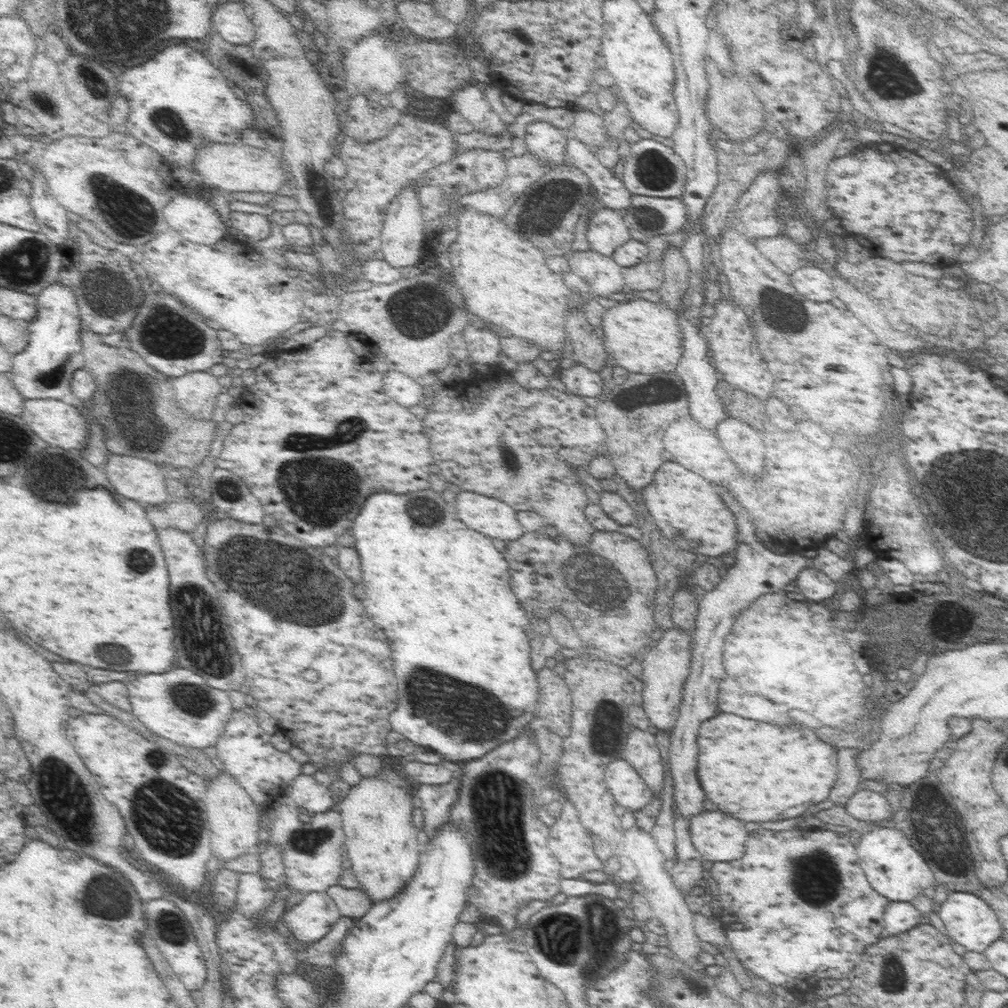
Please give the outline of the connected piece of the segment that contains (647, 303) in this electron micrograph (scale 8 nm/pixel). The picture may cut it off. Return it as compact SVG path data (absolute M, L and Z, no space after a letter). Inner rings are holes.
M643 294L642 300L618 302L608 308L600 325L608 359L627 372L658 374L672 372L680 360L680 338L676 336L676 314L655 298ZM660 302L660 304L658 304Z

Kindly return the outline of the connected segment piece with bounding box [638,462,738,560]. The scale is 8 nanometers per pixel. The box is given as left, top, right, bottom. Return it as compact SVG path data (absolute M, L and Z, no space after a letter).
M664 462L656 472L654 482L642 490L642 496L646 506L642 506L644 504L642 498L639 498L638 506L650 510L658 528L664 532L668 540L680 542L682 548L694 550L694 553L702 559L720 560L720 556L734 553L730 552L736 546L736 532L738 532L736 524L732 522L734 514L726 508L722 498L716 494L714 486L702 476L682 468L676 462Z

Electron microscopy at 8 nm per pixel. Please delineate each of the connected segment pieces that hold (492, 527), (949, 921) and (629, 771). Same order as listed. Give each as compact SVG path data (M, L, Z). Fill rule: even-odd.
M466 491L457 496L456 512L472 530L498 540L516 540L524 532L516 520L516 510L504 502Z
M949 892L947 899L934 905L937 921L942 922L943 931L961 951L984 952L994 940L1003 939L1003 928L996 912L990 910L984 899L968 892ZM966 948L966 950L964 950Z
M622 758L612 760L606 766L606 784L612 796L632 812L643 809L652 799L650 789L640 773Z

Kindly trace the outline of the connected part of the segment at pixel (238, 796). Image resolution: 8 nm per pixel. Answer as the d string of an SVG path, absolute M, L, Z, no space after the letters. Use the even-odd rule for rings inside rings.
M220 772L208 786L208 818L210 818L210 830L212 830L212 856L214 856L223 865L228 865L230 860L244 856L251 851L258 850L258 818L262 815L263 808L259 807L250 795L246 793L244 788L226 772ZM230 816L230 818L226 818ZM218 826L222 826L222 830L216 830Z

